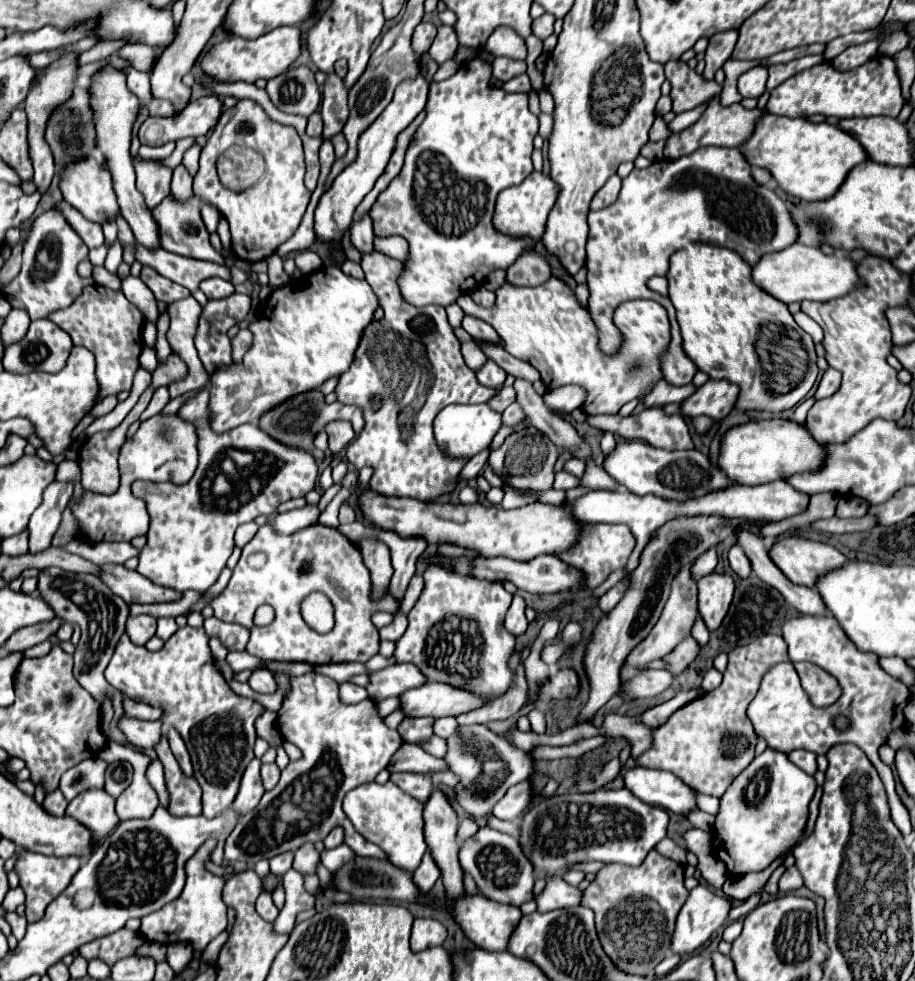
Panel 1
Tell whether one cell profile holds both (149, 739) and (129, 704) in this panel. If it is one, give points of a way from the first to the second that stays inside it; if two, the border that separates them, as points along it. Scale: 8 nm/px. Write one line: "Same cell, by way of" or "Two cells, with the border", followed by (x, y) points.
Two cells, with the border (125, 715), (132, 719), (139, 719), (140, 721), (152, 722), (161, 720)

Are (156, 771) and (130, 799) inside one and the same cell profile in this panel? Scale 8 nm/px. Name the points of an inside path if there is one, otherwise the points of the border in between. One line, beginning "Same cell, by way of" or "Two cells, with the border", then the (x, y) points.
Two cells, with the border (153, 760), (148, 767), (147, 778), (158, 794), (160, 805)

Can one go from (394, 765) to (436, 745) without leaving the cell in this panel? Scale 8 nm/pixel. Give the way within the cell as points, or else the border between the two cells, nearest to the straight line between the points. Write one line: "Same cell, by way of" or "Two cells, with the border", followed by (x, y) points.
Two cells, with the border (419, 744), (419, 746), (424, 751), (426, 751), (426, 753), (429, 753), (434, 757), (443, 758)

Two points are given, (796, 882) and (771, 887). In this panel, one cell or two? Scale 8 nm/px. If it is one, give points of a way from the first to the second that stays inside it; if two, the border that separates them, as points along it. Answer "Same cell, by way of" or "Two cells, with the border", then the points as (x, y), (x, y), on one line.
Two cells, with the border (779, 894), (778, 881), (780, 880), (780, 877), (782, 877), (782, 875), (784, 874), (785, 869)

